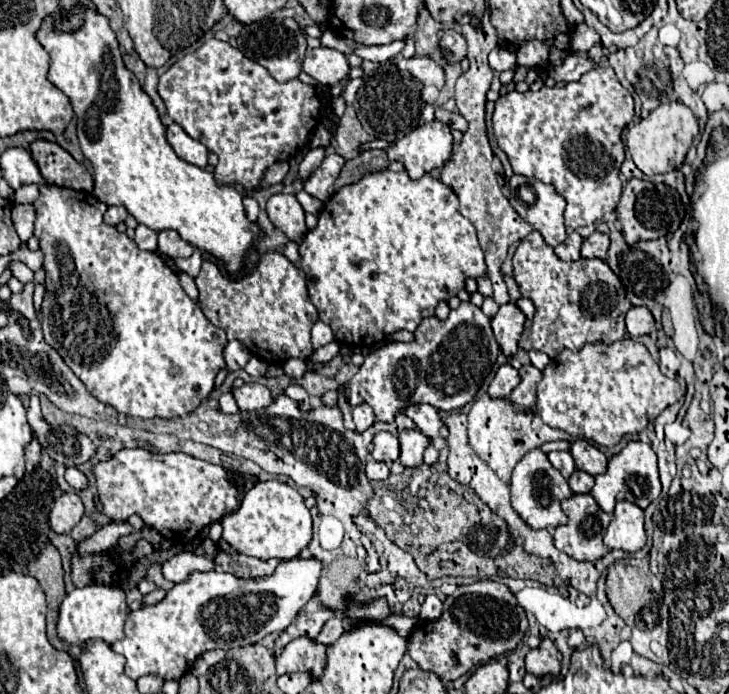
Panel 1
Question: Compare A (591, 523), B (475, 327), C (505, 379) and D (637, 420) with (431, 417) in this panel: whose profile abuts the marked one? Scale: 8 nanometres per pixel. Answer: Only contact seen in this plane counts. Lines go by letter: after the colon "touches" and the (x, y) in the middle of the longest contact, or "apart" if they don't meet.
A: apart
B: touches (421, 404)
C: apart
D: apart

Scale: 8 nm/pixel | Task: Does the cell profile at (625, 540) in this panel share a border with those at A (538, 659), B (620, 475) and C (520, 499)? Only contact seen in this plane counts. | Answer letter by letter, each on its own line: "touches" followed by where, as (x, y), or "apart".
A: apart
B: touches (627, 501)
C: apart

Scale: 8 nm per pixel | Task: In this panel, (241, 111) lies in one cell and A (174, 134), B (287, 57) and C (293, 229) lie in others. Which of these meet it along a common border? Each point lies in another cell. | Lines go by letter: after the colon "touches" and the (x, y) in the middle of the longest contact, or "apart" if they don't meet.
A: touches (192, 137)
B: touches (264, 67)
C: apart

